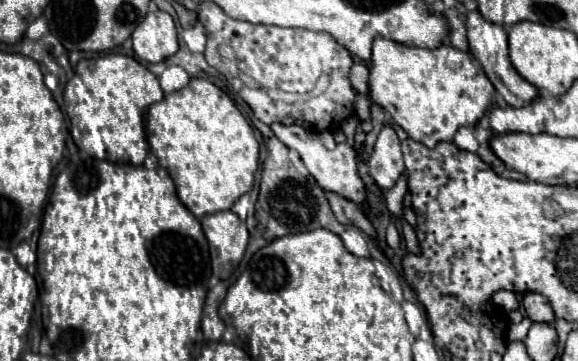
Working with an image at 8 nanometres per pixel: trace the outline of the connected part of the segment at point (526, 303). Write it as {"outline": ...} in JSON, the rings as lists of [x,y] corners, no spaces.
{"outline":[[[528,292],[522,300],[522,306],[526,310],[526,316],[532,320],[532,322],[548,322],[552,324],[554,322],[554,312],[548,304],[548,300],[542,296],[542,294],[534,294],[534,292]]]}

